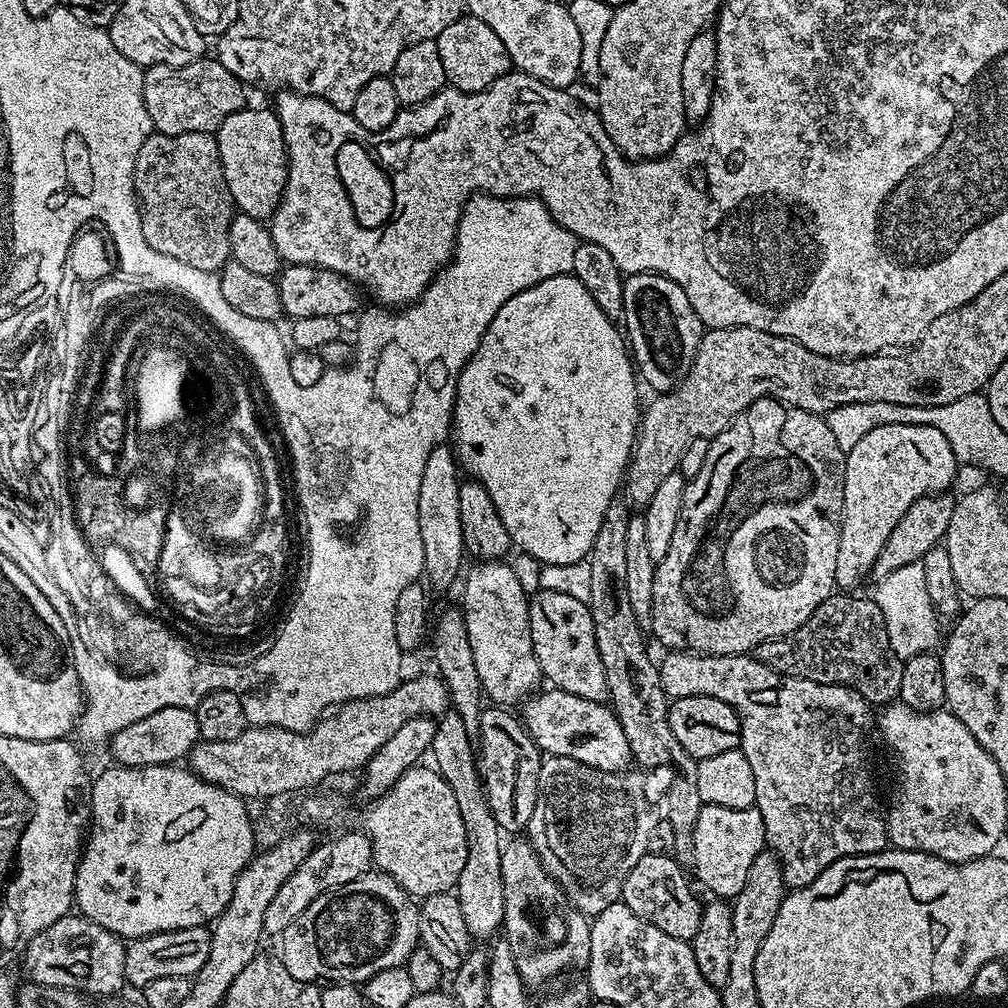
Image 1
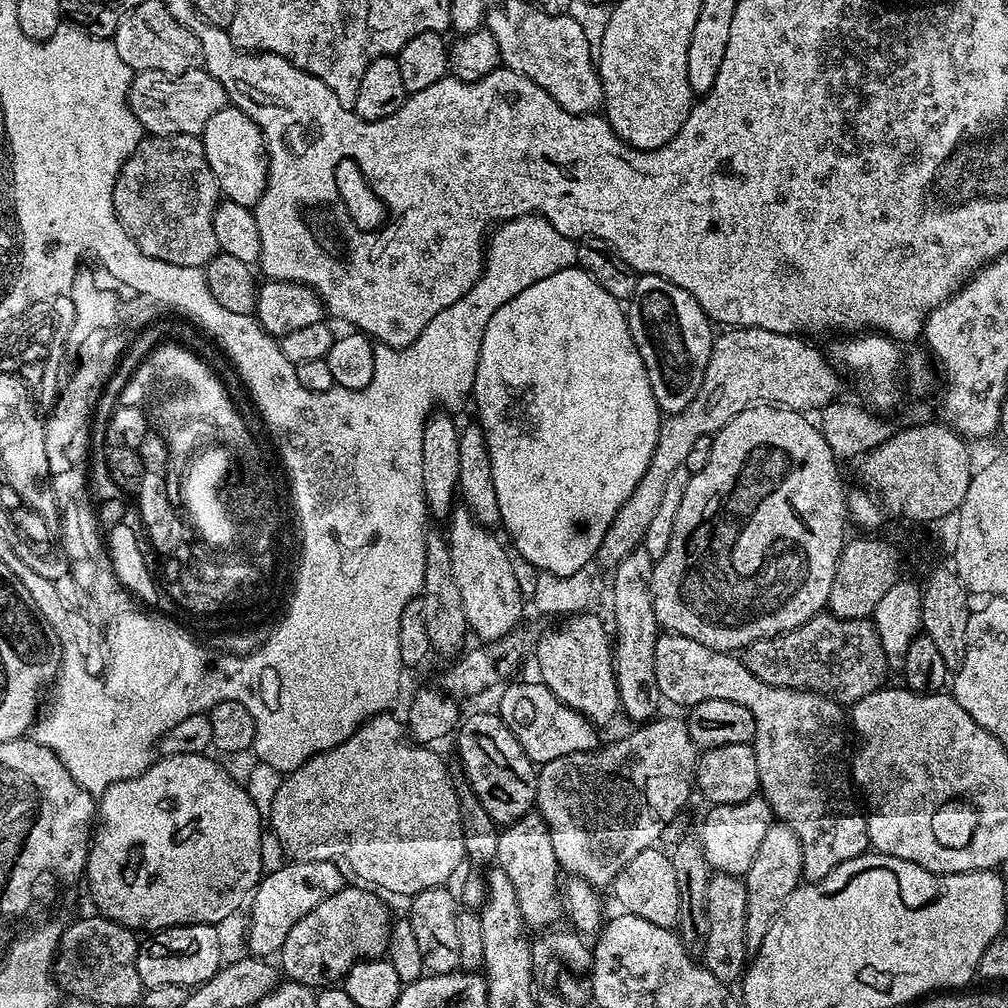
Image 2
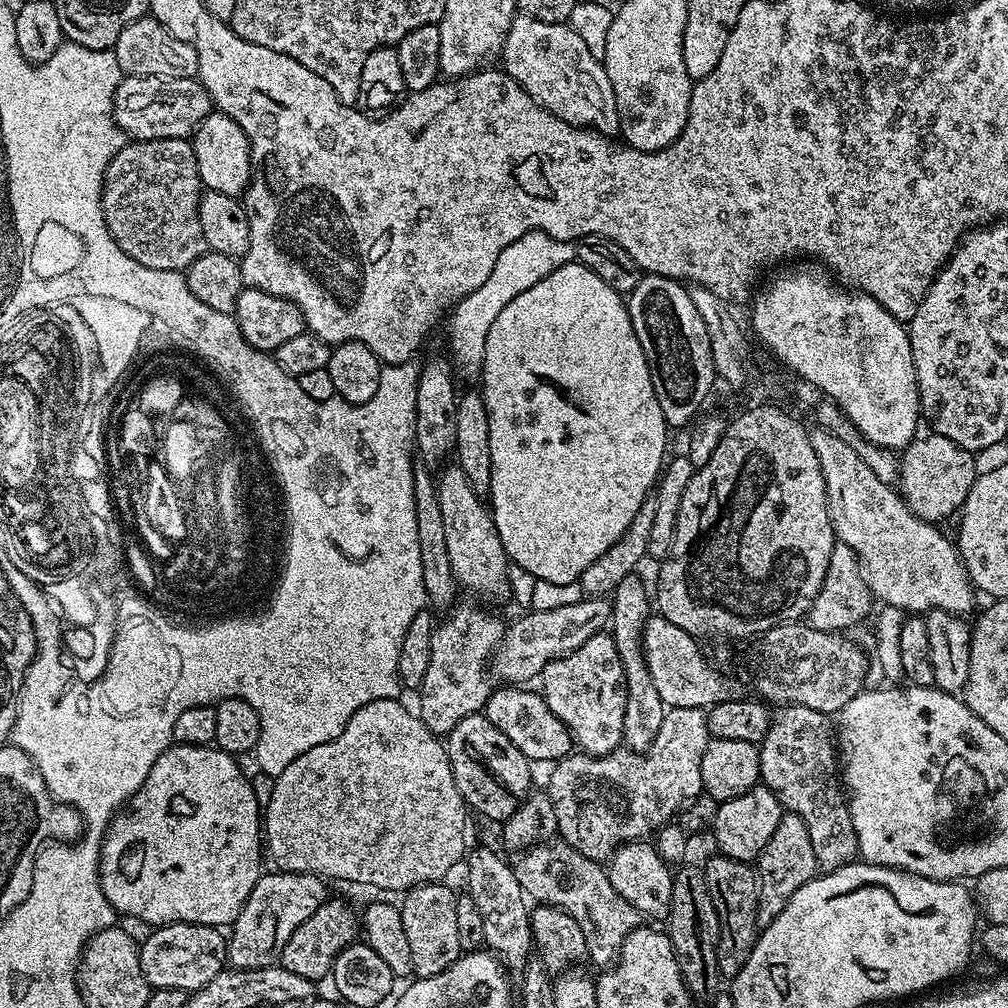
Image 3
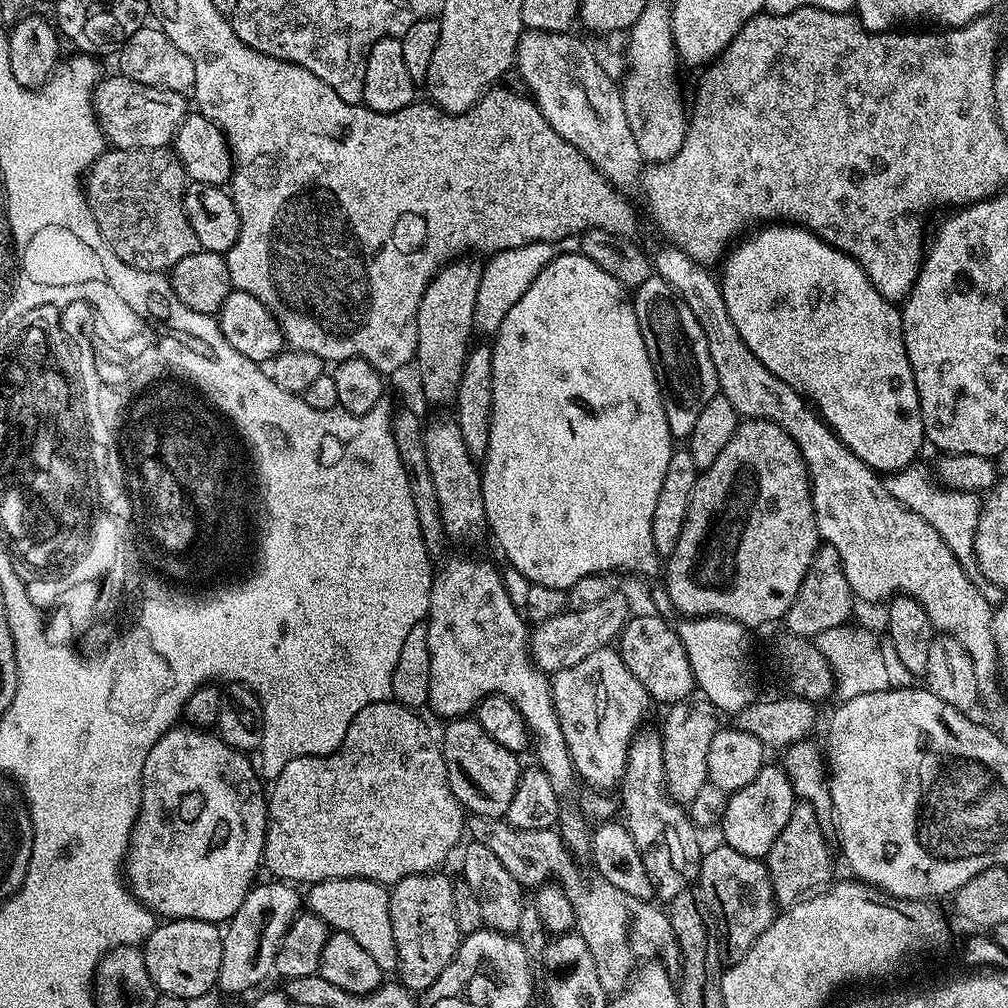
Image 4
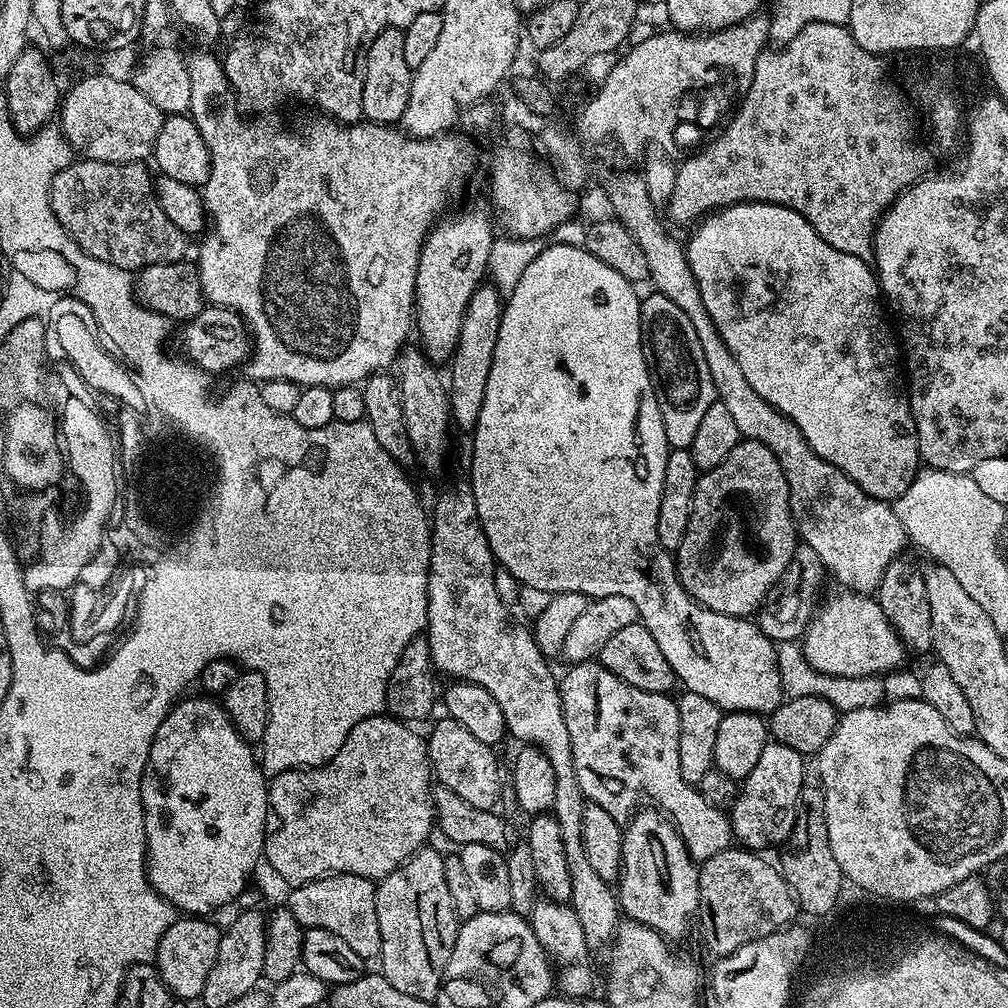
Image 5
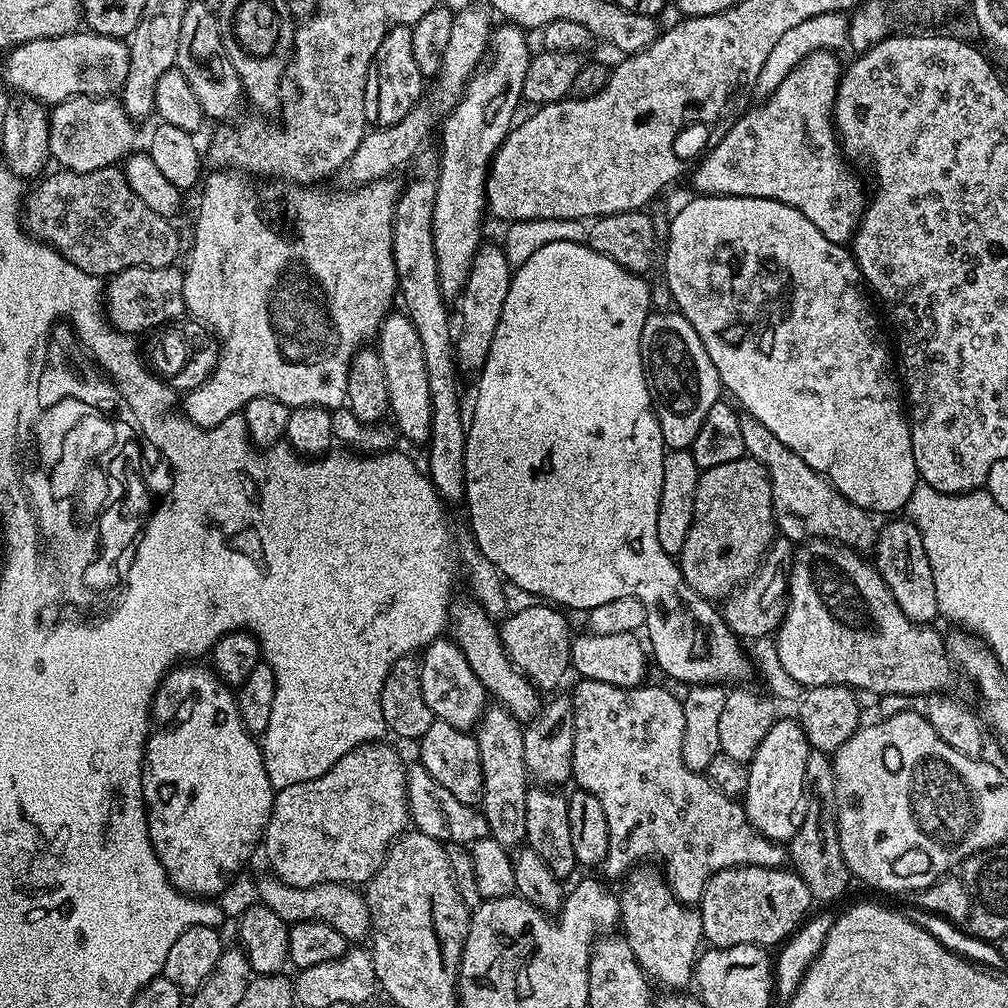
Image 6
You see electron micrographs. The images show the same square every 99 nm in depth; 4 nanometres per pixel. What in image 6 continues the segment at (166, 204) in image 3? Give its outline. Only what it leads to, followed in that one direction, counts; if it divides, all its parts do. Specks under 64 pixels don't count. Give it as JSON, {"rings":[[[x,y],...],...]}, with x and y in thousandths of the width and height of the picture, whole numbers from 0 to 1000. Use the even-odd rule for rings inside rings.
{"rings":[[[118,166],[89,172],[56,169],[53,175],[47,175],[39,180],[36,190],[27,191],[22,218],[29,231],[36,232],[40,226],[39,233],[48,236],[52,221],[61,214],[63,217],[62,249],[77,268],[110,276],[126,266],[165,266],[176,261],[179,238],[167,223],[170,222],[168,215],[153,212],[153,208],[133,192]]]}

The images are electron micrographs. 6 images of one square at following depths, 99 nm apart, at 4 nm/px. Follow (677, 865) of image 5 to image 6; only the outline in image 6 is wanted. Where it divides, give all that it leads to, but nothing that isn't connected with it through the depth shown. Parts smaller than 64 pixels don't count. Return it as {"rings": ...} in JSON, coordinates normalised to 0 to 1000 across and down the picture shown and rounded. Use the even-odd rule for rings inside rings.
{"rings":[[[632,859],[623,866],[618,874],[619,882],[614,882],[615,891],[615,915],[617,928],[625,935],[625,942],[630,946],[635,961],[644,973],[656,976],[659,982],[679,982],[688,975],[690,962],[690,950],[696,943],[698,924],[696,923],[696,911],[689,900],[678,897],[673,890],[667,887],[658,868],[651,865],[647,859]]]}

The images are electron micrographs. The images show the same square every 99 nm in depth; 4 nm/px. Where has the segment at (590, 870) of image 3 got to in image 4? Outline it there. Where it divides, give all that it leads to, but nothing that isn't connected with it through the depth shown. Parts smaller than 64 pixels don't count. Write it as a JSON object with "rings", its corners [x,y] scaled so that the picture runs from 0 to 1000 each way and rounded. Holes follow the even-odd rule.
{"rings":[[[468,810],[462,817],[468,825],[471,836],[483,839],[494,847],[498,859],[510,867],[517,879],[535,879],[544,874],[551,874],[569,899],[571,908],[570,924],[581,931],[585,938],[585,947],[589,949],[589,958],[593,958],[593,970],[603,985],[618,982],[636,950],[647,950],[652,944],[654,955],[664,962],[674,961],[675,943],[665,919],[662,904],[653,902],[643,893],[634,893],[625,887],[617,887],[613,879],[594,871],[582,873],[575,866],[572,854],[558,835],[552,821],[542,823],[514,823],[503,813],[490,810]]]}

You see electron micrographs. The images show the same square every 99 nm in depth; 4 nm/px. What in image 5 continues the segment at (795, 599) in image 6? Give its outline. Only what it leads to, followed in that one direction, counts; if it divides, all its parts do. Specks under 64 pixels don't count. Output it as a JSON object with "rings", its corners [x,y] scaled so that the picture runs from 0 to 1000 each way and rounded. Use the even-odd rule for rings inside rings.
{"rings":[[[832,585],[811,602],[796,638],[805,663],[819,670],[871,671],[890,666],[899,652],[897,638],[883,621],[868,590]]]}

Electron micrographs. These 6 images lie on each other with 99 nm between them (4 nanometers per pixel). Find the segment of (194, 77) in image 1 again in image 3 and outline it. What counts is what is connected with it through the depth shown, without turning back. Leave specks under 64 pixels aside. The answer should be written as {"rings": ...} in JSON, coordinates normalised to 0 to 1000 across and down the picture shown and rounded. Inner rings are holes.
{"rings":[[[126,75],[120,78],[111,98],[115,123],[136,139],[189,136],[211,107],[210,96],[194,77],[162,79],[148,75]]]}

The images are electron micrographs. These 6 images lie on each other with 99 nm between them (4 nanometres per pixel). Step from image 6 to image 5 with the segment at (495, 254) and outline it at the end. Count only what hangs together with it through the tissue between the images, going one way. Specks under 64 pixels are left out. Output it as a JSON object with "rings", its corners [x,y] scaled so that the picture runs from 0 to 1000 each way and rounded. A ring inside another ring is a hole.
{"rings":[[[486,280],[477,281],[470,288],[466,300],[462,304],[462,312],[458,317],[458,327],[454,331],[452,346],[448,349],[446,364],[448,364],[448,377],[446,373],[446,396],[448,399],[448,416],[463,427],[471,426],[474,413],[478,411],[478,399],[482,399],[482,379],[486,379],[486,363],[490,359],[490,343],[494,343],[494,323],[498,323],[500,302],[498,291]]]}

